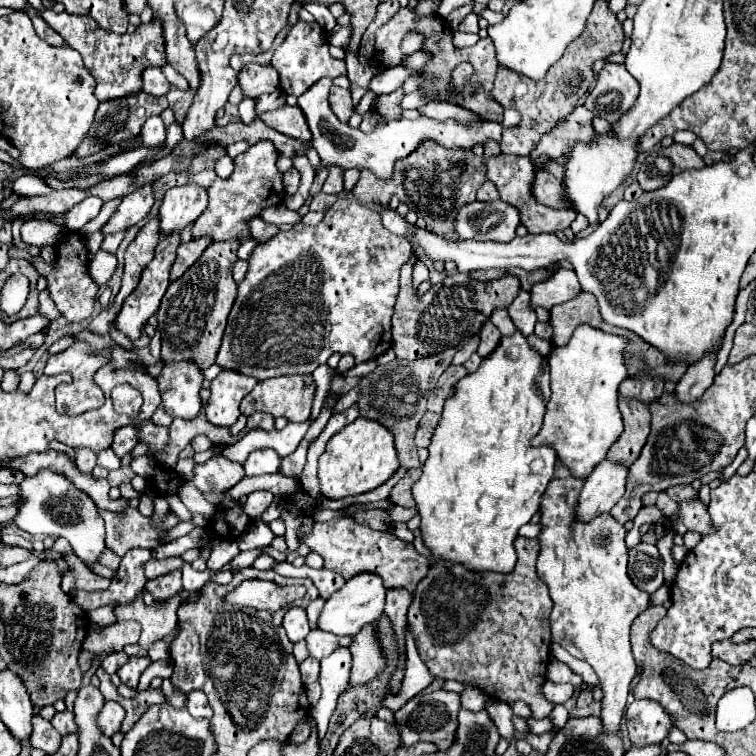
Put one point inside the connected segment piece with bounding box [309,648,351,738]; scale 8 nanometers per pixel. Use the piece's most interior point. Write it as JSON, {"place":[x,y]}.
{"place":[334,679]}

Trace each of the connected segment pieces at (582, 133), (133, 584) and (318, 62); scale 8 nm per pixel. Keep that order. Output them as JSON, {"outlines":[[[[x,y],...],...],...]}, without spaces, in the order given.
{"outlines":[[[[577,104],[577,108],[565,120],[561,120],[561,124],[557,124],[553,130],[541,136],[539,144],[535,146],[535,158],[539,156],[561,158],[567,152],[569,144],[573,146],[573,142],[593,140],[595,130],[591,126],[591,118],[593,114],[581,104]]],[[[133,548],[129,550],[123,558],[121,564],[111,578],[111,584],[107,590],[97,590],[97,592],[85,592],[77,590],[75,602],[79,608],[99,608],[107,604],[129,604],[139,596],[145,588],[145,574],[143,574],[143,562],[147,560],[147,552],[143,548]]],[[[297,22],[295,28],[285,36],[285,40],[275,48],[271,66],[279,72],[281,78],[281,88],[287,94],[301,96],[309,86],[313,86],[319,78],[329,76],[337,78],[345,74],[345,62],[337,60],[329,54],[329,42],[327,42],[327,32],[317,24],[307,24],[307,22]]]]}

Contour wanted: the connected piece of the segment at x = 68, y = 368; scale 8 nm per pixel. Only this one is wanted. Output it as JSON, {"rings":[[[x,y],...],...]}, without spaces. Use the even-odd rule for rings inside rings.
{"rings":[[[77,340],[73,346],[69,346],[65,352],[61,354],[55,354],[55,356],[49,356],[47,360],[47,366],[45,366],[45,374],[61,374],[61,372],[71,372],[73,374],[73,382],[67,384],[69,392],[67,394],[59,394],[57,396],[57,410],[61,414],[81,414],[85,410],[91,410],[91,408],[99,408],[103,404],[103,392],[101,388],[97,388],[97,384],[93,384],[93,376],[95,372],[105,366],[107,362],[111,360],[111,348],[103,348],[103,350],[93,350],[87,342],[83,340]]]}

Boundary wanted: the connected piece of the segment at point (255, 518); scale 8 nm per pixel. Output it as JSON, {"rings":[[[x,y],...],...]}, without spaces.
{"rings":[[[253,492],[247,496],[247,502],[243,504],[243,510],[249,514],[251,522],[261,526],[263,520],[261,520],[261,514],[269,508],[269,504],[273,502],[273,494],[271,492]]]}

